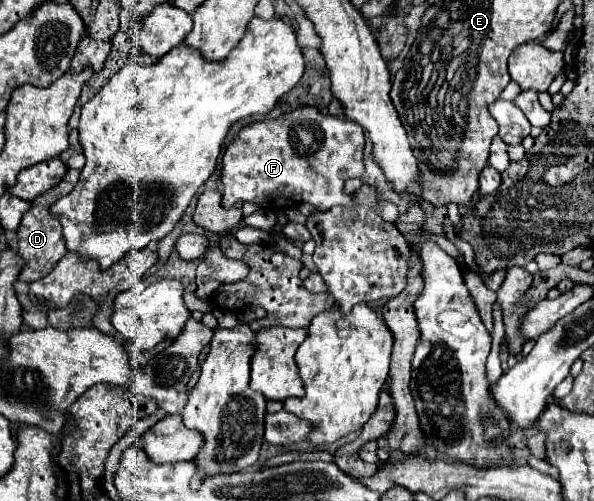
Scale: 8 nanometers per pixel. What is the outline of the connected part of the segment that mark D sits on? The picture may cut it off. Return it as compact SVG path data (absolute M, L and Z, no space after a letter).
M69 170L57 186L43 192L41 196L37 196L31 202L31 208L23 214L21 224L17 228L17 252L23 258L23 266L21 266L21 272L19 272L21 282L35 282L35 280L47 276L55 268L55 264L65 256L67 250L63 246L63 236L61 236L61 230L59 230L59 222L55 222L55 218L51 218L49 206L55 204L59 198L63 198L65 194L69 194L75 188L75 184L79 180L79 174L81 174L79 170Z

